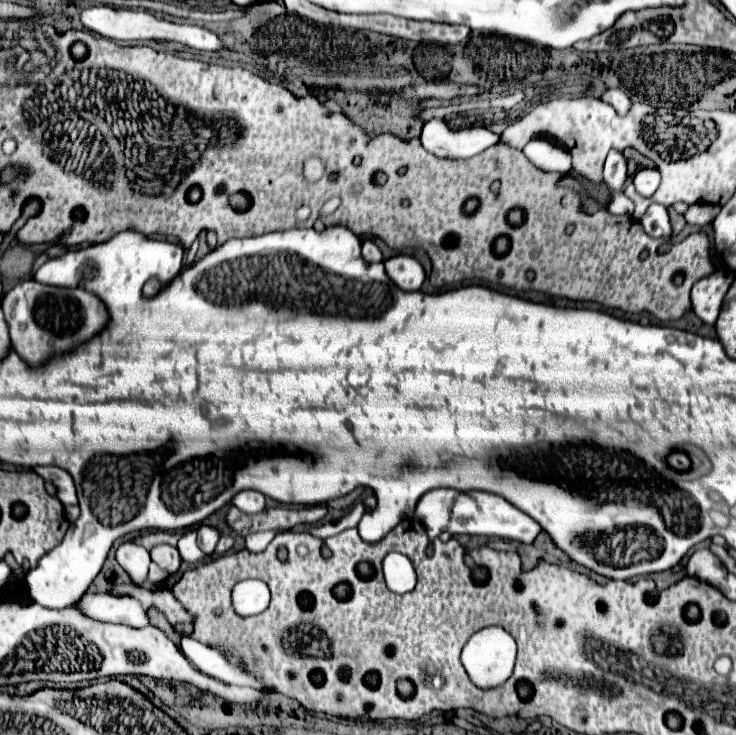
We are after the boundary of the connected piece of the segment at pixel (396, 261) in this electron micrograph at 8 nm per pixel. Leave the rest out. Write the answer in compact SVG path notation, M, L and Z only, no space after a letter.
M400 254L384 260L384 266L386 266L386 274L398 284L398 288L420 290L424 282L424 268L416 258Z

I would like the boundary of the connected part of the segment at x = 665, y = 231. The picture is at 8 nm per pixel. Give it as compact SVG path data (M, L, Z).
M650 204L646 214L640 220L644 232L652 238L670 238L672 236L672 224L666 206L662 204Z

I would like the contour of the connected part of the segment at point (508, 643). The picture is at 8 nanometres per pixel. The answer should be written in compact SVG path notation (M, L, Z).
M488 626L488 628L482 628L476 634L472 634L470 640L466 642L466 646L462 648L462 656L460 656L464 670L468 672L470 680L478 688L496 688L500 684L504 684L512 676L514 658L516 658L516 642L500 626Z

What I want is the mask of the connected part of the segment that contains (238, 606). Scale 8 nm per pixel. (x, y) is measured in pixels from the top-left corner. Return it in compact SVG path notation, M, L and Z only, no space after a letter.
M242 580L232 590L232 606L240 616L254 616L268 608L270 590L260 580Z

